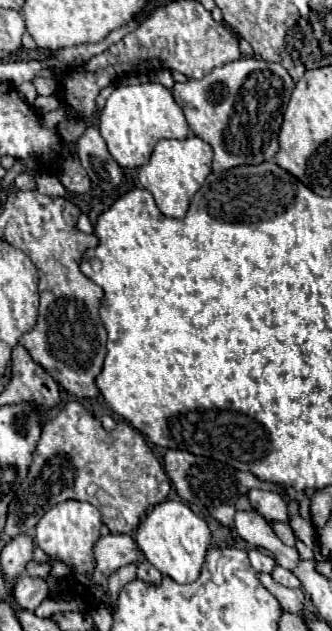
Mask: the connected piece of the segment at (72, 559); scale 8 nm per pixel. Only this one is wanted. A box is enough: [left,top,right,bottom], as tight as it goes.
[35,501,101,575]

